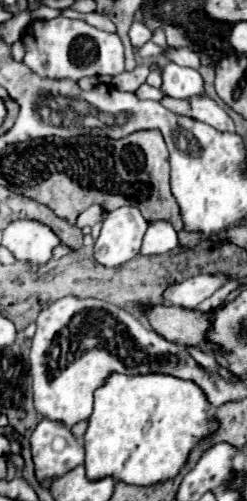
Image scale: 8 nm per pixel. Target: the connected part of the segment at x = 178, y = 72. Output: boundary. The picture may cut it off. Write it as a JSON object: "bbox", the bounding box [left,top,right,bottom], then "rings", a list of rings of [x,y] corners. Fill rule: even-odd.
{"bbox":[160,62,204,98],"rings":[[[168,62],[162,68],[160,90],[172,98],[190,98],[190,96],[204,94],[200,74],[194,68],[184,68],[174,62]]]}

